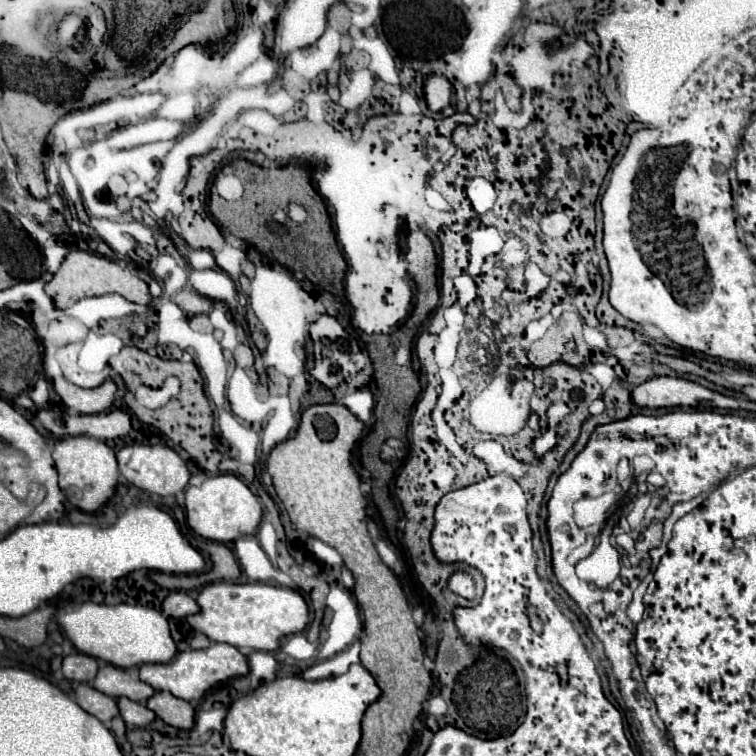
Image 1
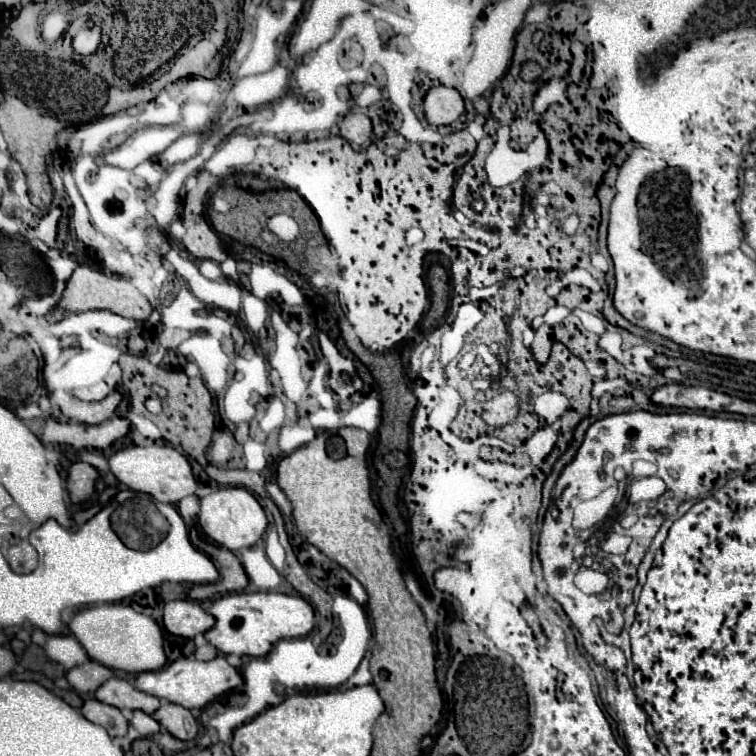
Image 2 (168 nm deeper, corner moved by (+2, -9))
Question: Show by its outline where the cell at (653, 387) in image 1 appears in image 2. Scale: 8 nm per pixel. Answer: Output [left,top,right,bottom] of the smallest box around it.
[650,385,748,415]

